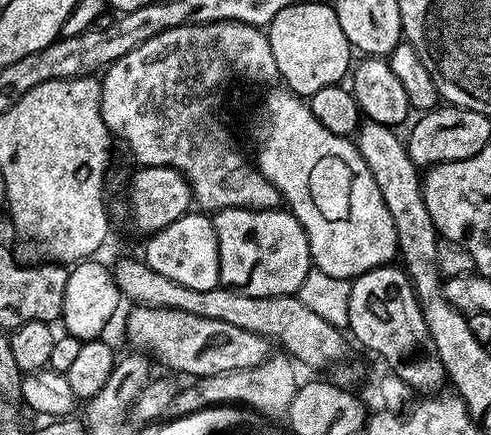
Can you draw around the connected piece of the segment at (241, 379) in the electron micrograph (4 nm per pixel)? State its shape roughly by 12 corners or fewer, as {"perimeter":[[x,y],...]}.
{"perimeter":[[285,354],[198,377],[175,399],[179,414],[216,404],[285,412],[299,385]]}

